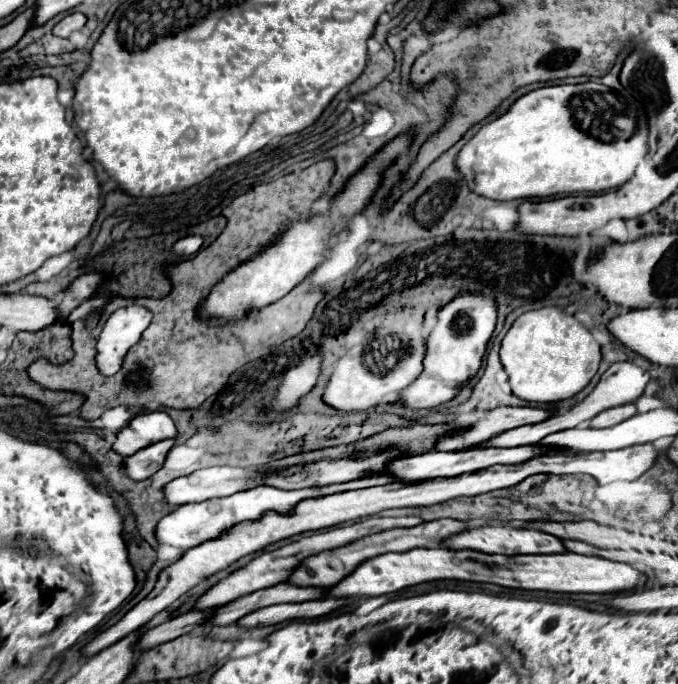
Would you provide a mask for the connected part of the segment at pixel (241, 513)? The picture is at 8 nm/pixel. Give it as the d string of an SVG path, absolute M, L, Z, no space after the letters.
M373 476L373 478L361 478L353 480L349 484L331 484L331 486L321 486L321 488L305 488L305 490L277 490L269 486L259 486L253 490L237 492L227 498L217 498L217 500L205 500L205 502L193 502L193 504L183 504L169 516L165 516L157 524L157 540L159 544L169 544L177 548L193 548L199 546L207 540L215 540L215 536L225 534L233 526L245 522L245 520L259 520L265 512L277 512L277 514L291 514L291 510L299 504L299 500L309 500L309 498L321 498L337 492L347 492L347 490L361 490L361 488L371 488L371 486L383 486L389 482L401 482L393 476Z

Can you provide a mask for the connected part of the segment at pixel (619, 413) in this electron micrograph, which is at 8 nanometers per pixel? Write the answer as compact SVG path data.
M625 404L625 406L617 406L617 408L609 408L601 414L597 414L593 420L589 420L589 428L609 428L615 426L627 418L631 418L637 412L637 408L633 404Z

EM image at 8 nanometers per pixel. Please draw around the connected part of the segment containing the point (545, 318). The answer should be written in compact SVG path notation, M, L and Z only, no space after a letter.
M549 306L521 314L503 338L499 356L509 376L511 392L517 398L537 404L555 404L573 398L589 384L599 368L601 348L581 322L557 306Z

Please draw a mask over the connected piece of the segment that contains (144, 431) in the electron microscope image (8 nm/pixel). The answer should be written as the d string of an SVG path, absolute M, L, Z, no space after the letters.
M147 412L135 416L119 434L113 450L121 456L133 456L133 452L147 448L149 444L175 438L177 428L167 412Z

